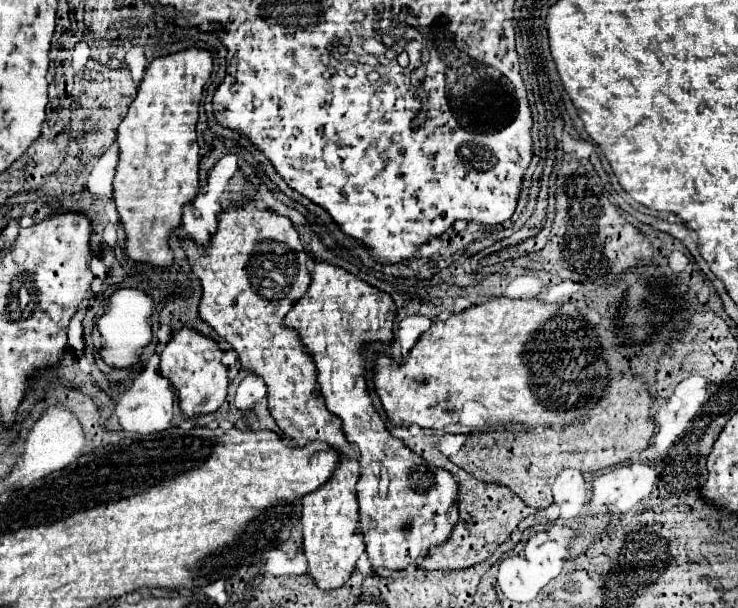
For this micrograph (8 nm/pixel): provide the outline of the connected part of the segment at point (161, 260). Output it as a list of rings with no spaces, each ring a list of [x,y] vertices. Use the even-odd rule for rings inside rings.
[[[187,49],[155,59],[139,85],[129,113],[117,127],[119,165],[113,179],[113,199],[125,231],[125,255],[153,267],[173,265],[169,237],[181,225],[183,207],[199,191],[199,145],[195,123],[203,87],[213,59],[205,49]]]

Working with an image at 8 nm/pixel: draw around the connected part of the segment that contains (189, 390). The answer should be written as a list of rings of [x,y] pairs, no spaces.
[[[183,327],[177,331],[161,353],[161,375],[171,381],[179,395],[179,407],[185,415],[215,413],[227,397],[227,367],[221,363],[221,349],[209,337],[199,335],[195,329]]]

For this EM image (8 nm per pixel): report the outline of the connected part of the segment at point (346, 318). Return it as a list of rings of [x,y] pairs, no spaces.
[[[315,263],[311,273],[311,285],[307,293],[293,305],[293,309],[285,315],[283,325],[293,329],[305,347],[305,351],[313,357],[317,369],[317,383],[319,391],[325,399],[325,407],[335,413],[343,421],[343,433],[349,443],[359,447],[361,455],[361,479],[357,483],[357,497],[359,497],[359,522],[365,549],[371,559],[371,565],[401,571],[415,565],[419,555],[425,555],[431,547],[441,545],[451,535],[459,515],[457,515],[457,481],[451,473],[443,469],[435,469],[427,461],[423,461],[417,453],[413,453],[405,443],[393,437],[381,415],[371,403],[367,393],[365,381],[365,359],[361,355],[363,345],[367,343],[391,343],[393,341],[393,321],[395,321],[395,303],[389,293],[383,293],[365,281],[357,279],[355,275],[333,267],[329,263]]]

